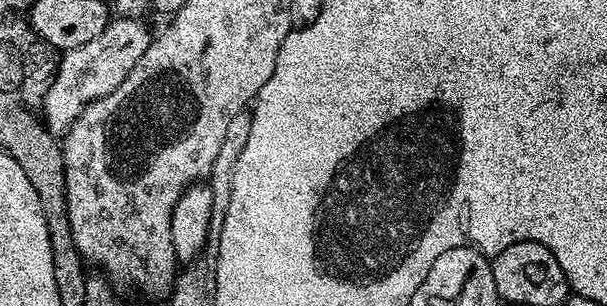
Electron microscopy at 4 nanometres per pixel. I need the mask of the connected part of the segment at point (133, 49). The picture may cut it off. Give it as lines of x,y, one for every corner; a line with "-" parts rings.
134,17
115,18
104,29
104,33
100,33
100,37
65,52
59,58
58,71
42,102
41,114
47,131
65,133
87,105
112,93
112,89
116,89
116,85
128,77
136,61
144,57
152,38
152,31
136,20

